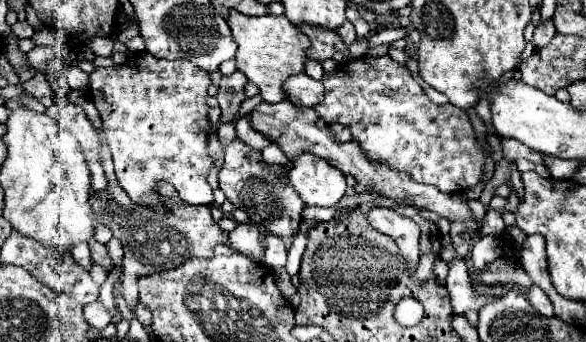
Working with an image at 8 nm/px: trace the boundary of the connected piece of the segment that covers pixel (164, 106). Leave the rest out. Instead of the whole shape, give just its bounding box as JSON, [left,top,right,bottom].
[89,52,213,206]

